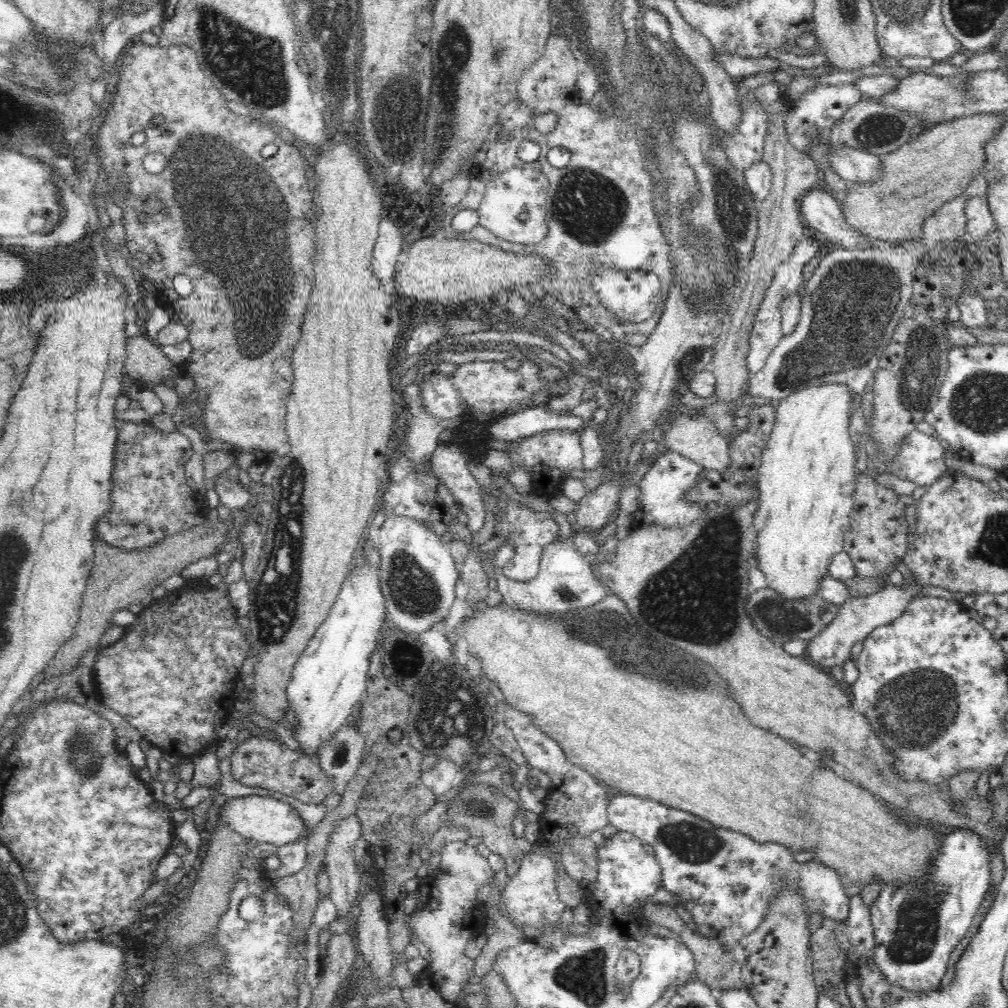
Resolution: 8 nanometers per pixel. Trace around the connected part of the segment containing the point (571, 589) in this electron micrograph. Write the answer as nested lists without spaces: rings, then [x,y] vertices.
[[[558,539],[544,548],[541,554],[540,568],[537,576],[529,581],[520,582],[501,575],[510,558],[514,556],[515,548],[502,545],[498,554],[488,562],[492,573],[496,574],[494,584],[506,603],[512,607],[532,610],[532,613],[558,615],[574,609],[594,606],[608,595],[608,589],[597,579],[593,559],[579,552],[571,539]]]

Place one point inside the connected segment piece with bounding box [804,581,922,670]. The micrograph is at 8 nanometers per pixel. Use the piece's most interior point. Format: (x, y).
(858, 616)

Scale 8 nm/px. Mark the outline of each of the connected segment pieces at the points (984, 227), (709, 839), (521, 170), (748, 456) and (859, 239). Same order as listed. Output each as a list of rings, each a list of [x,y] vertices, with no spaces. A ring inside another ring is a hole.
[[[986,194],[984,196],[974,196],[966,202],[966,218],[965,231],[958,240],[960,246],[978,242],[996,228]]]
[[[614,794],[614,797],[609,802],[607,813],[609,816],[609,823],[612,824],[612,826],[615,826],[619,831],[628,831],[632,833],[635,837],[638,837],[638,839],[642,840],[644,844],[652,846],[655,852],[654,857],[658,861],[658,864],[661,868],[661,881],[664,890],[668,890],[668,892],[671,892],[674,895],[676,894],[676,896],[679,898],[680,907],[686,910],[686,912],[690,912],[690,920],[693,920],[693,922],[696,923],[696,933],[706,937],[706,939],[718,941],[718,943],[720,943],[724,949],[731,950],[743,937],[748,937],[750,934],[752,934],[752,932],[758,928],[758,925],[765,917],[771,900],[777,895],[777,892],[780,889],[783,889],[788,885],[800,891],[800,895],[802,895],[802,899],[804,899],[804,905],[806,905],[806,913],[809,915],[820,913],[820,915],[824,915],[824,918],[831,918],[831,920],[847,920],[849,917],[849,896],[845,893],[838,872],[836,872],[833,868],[822,864],[818,860],[806,863],[798,863],[794,859],[790,849],[786,848],[780,843],[759,843],[758,841],[750,838],[750,836],[746,836],[741,832],[718,827],[708,822],[708,820],[704,820],[690,812],[683,811],[679,808],[672,808],[658,802],[657,800],[642,798],[641,796]]]
[[[520,166],[506,169],[504,172],[498,173],[492,180],[488,181],[485,188],[485,195],[483,201],[478,208],[479,226],[486,228],[497,238],[504,239],[507,242],[514,244],[521,244],[524,247],[530,244],[538,244],[546,238],[548,232],[548,221],[546,218],[547,208],[545,202],[547,199],[547,192],[549,191],[548,177],[542,171],[531,170],[529,166]],[[522,212],[528,212],[528,219],[520,220]]]
[[[771,403],[754,407],[748,414],[750,428],[747,431],[737,432],[729,445],[731,466],[723,472],[703,469],[698,480],[698,485],[691,489],[685,498],[689,502],[720,505],[744,505],[757,499],[757,476],[761,466],[762,453],[770,440],[772,429],[776,420],[776,407]]]
[[[810,189],[799,200],[800,212],[807,229],[820,231],[827,240],[844,249],[870,248],[868,236],[850,226],[840,208],[839,197],[824,189]]]

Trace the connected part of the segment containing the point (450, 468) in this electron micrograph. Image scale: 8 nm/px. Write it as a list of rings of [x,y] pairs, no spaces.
[[[439,443],[430,459],[432,471],[458,500],[468,518],[472,534],[480,532],[486,520],[481,488],[468,470],[469,460],[458,444]]]

